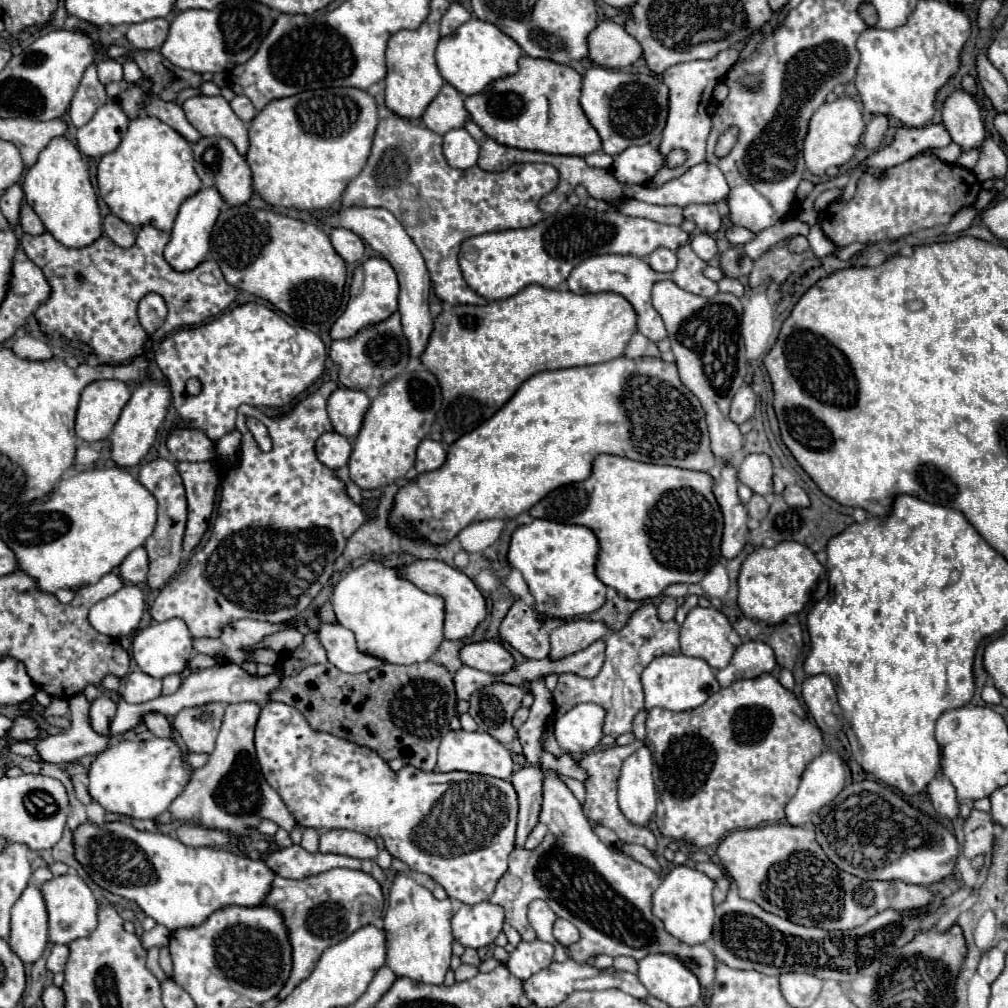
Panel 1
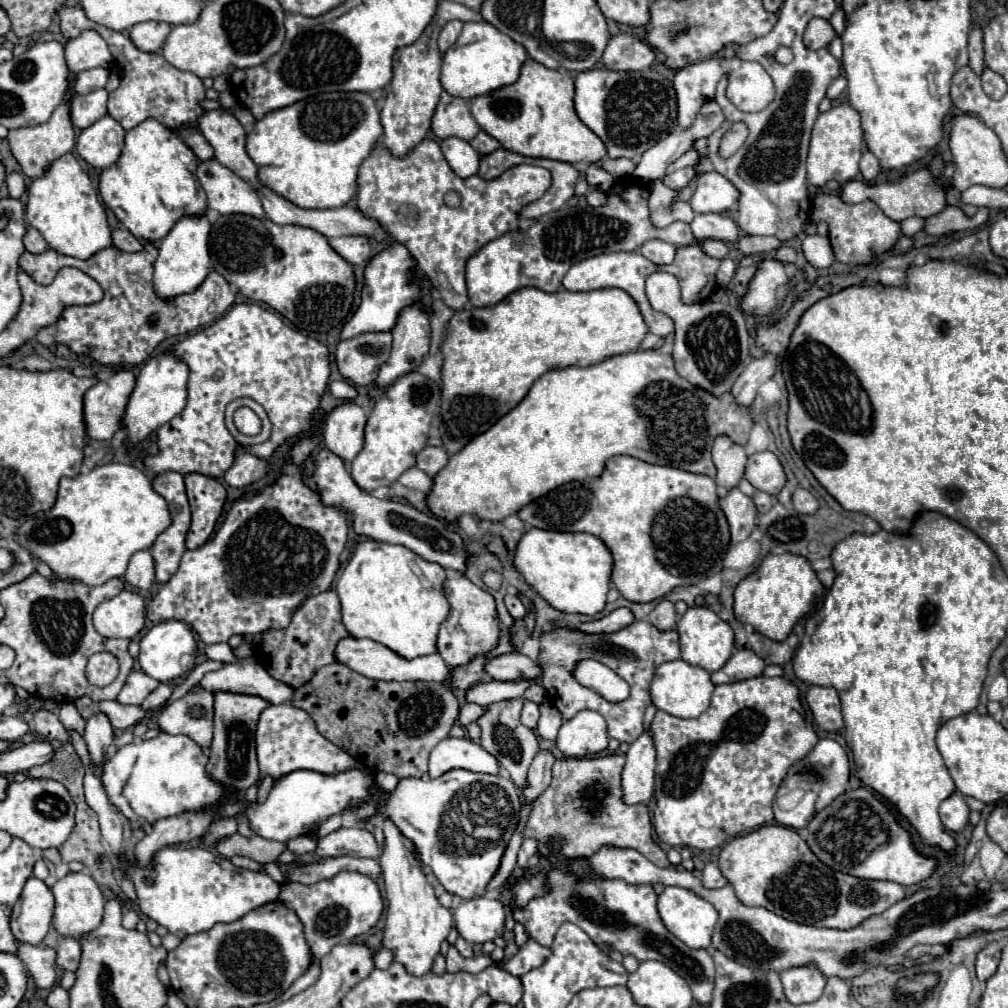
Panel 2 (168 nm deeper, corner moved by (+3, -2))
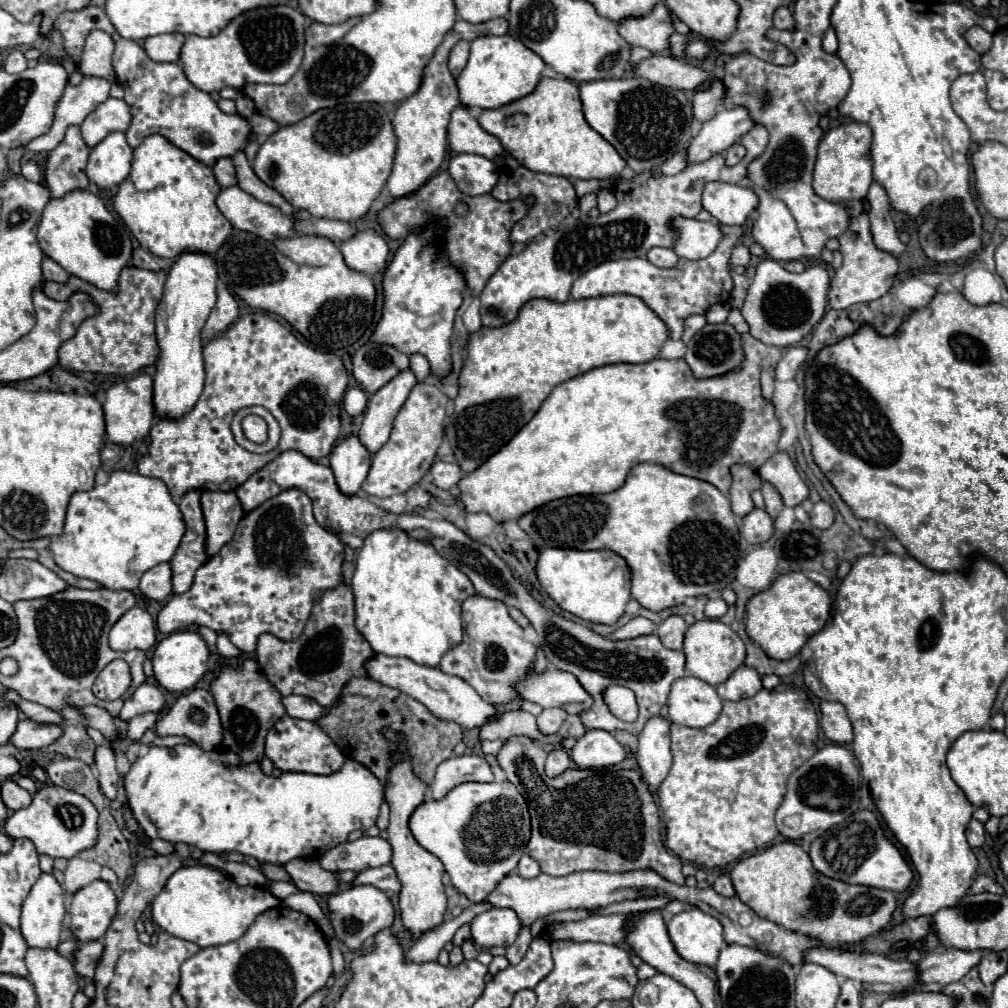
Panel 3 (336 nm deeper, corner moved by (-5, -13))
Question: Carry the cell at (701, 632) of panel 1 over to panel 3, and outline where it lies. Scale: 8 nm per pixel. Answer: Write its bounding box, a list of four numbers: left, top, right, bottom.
[684,620,746,686]

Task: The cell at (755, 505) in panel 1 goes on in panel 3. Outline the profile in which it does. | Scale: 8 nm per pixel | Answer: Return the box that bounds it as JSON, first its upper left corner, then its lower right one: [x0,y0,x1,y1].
[762,482,784,518]

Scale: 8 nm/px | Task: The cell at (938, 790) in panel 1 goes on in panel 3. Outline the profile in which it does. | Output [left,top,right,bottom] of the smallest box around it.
[966,818,986,848]

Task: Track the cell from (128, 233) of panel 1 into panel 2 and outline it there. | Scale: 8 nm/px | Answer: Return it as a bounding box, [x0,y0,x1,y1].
[112,227,142,251]

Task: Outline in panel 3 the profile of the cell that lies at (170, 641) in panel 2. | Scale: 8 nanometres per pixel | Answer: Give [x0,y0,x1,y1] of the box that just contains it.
[152,632,210,692]

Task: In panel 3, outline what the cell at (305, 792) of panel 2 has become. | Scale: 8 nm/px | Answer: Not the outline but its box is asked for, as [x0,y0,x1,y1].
[124,744,384,866]

